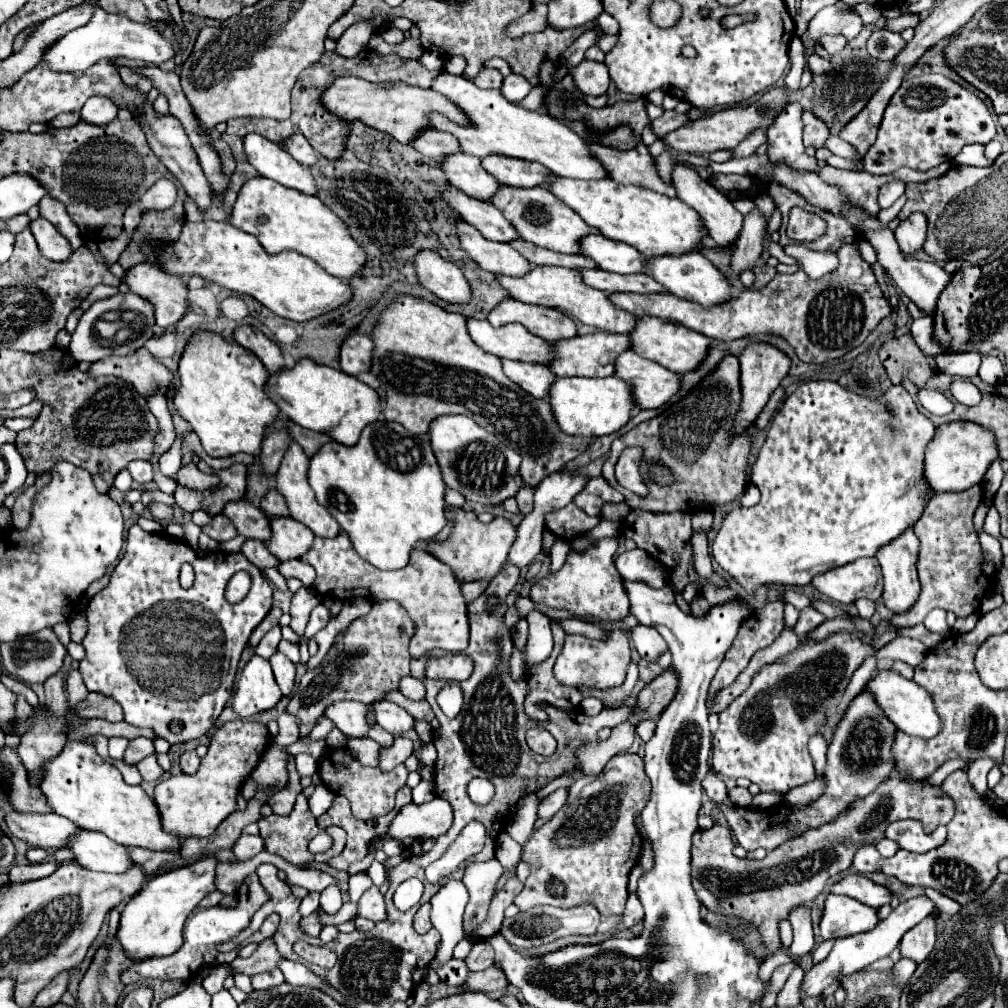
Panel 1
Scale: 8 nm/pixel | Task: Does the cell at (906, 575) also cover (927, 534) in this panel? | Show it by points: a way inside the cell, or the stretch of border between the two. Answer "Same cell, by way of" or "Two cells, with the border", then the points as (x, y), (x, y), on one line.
Two cells, with the border (895, 615), (908, 612), (917, 602), (917, 597), (920, 597), (921, 584), (917, 573), (920, 541), (914, 532), (914, 527)

